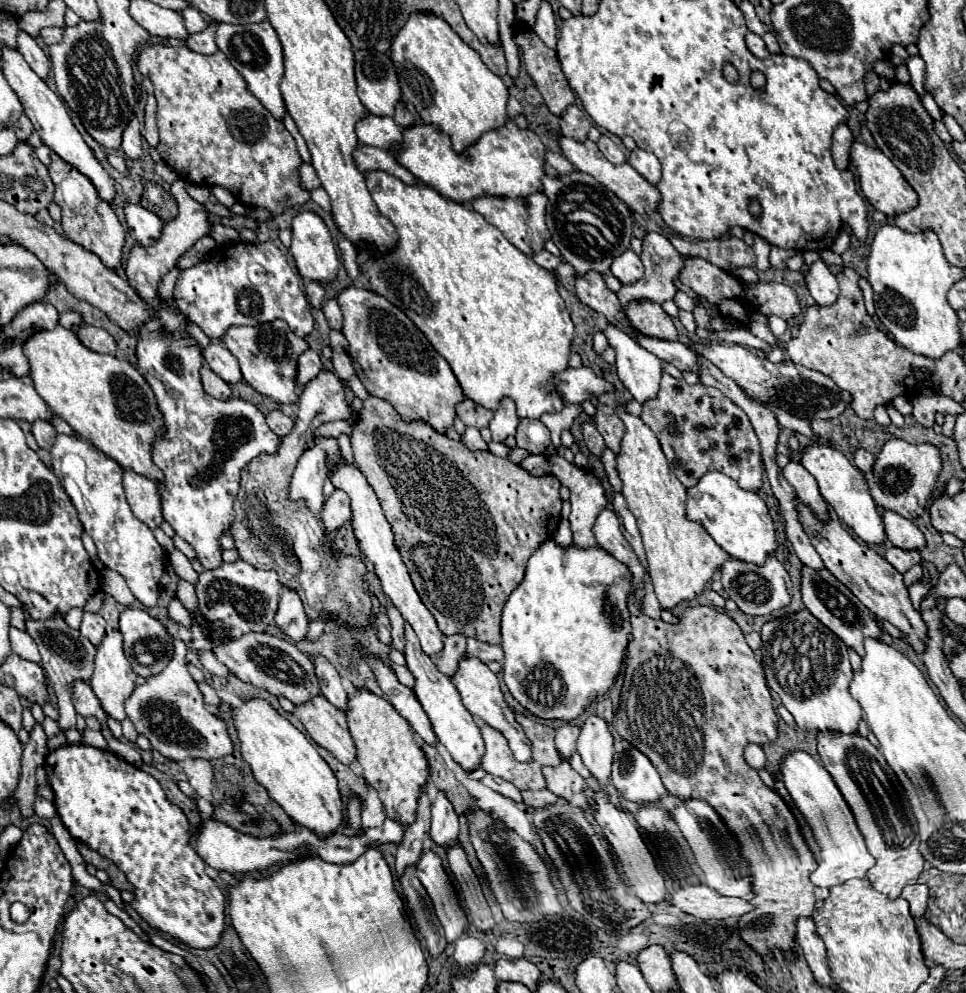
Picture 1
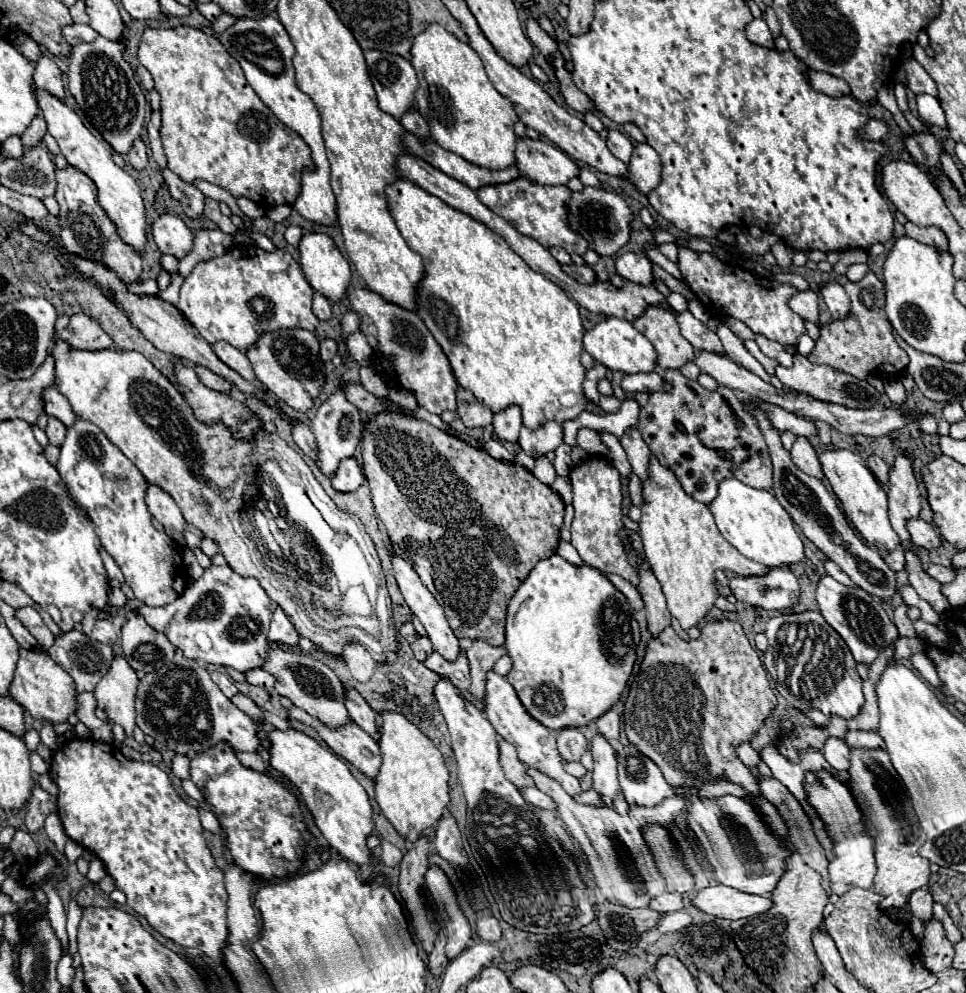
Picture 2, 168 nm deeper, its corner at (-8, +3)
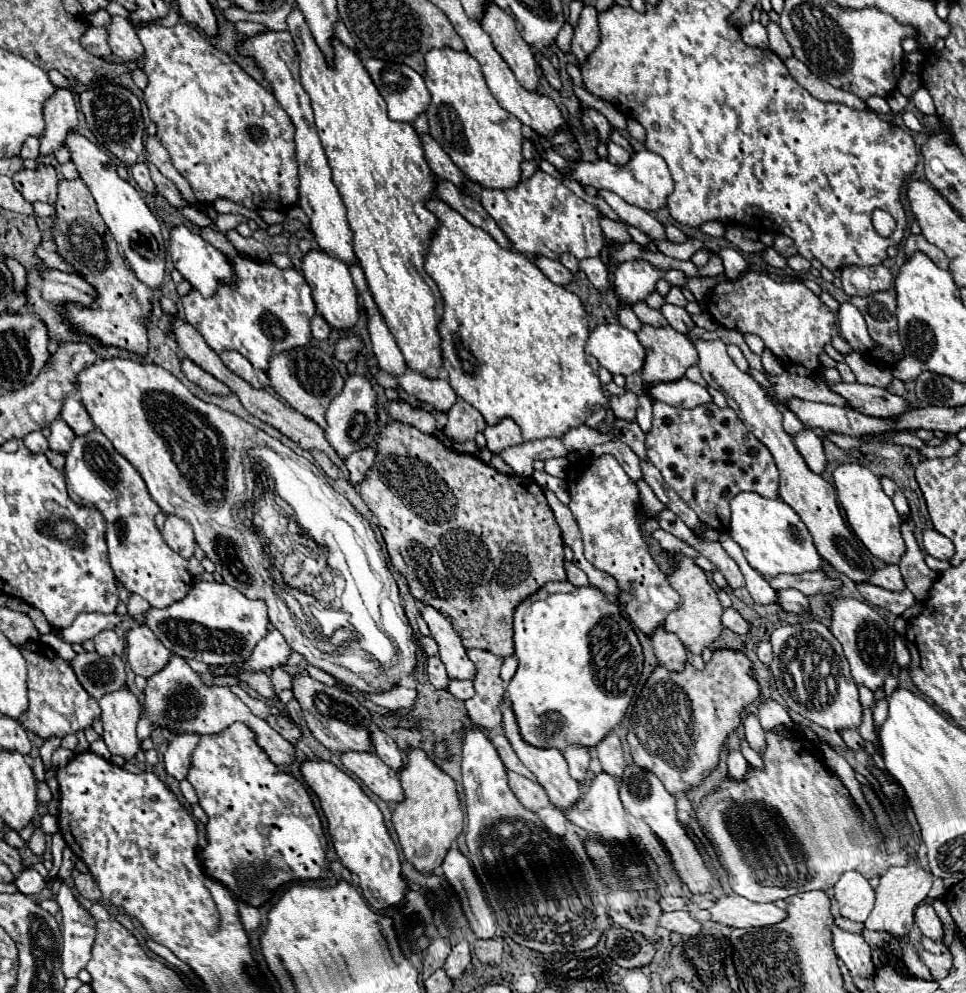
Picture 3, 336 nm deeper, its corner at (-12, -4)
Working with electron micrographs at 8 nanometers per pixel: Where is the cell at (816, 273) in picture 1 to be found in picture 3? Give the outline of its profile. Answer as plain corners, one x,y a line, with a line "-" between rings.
850,301
840,303
838,321
840,321
840,331
842,331
844,339
850,343
850,347
854,351
864,353
864,351
872,349
872,339
868,337
864,317
860,315
860,311

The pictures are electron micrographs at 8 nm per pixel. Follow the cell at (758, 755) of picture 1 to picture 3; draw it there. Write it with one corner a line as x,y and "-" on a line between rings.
730,751
728,755
728,773
732,779
742,779
748,771
748,761
740,751

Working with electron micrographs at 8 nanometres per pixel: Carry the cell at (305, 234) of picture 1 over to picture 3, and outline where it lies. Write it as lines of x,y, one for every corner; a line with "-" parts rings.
312,249
302,259
302,273
312,289
316,309
336,329
350,329
358,321
358,293
344,261
330,257
322,249

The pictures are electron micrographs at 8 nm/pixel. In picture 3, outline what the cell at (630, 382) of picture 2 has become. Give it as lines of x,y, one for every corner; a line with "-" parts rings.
682,377
678,381
650,385
648,397
654,401
662,401
662,403
668,403
674,407
686,407
686,409
692,409
696,405
704,405
704,403
712,401
706,387
696,385
696,383
688,381
686,377

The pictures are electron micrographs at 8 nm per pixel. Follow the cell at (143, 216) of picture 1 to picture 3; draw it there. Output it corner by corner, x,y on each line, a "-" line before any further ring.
184,225
174,227
170,231
170,249
168,251
170,251
170,257
172,257
174,267
204,297
210,297
216,291
216,287
218,287
220,281
232,281
232,265
228,263
228,259
218,249
214,249
212,245
208,245
198,233
192,233

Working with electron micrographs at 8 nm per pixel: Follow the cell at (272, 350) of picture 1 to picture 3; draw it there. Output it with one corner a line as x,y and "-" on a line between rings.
304,345
290,351
274,353
270,357
268,369
266,369
270,387
296,411
300,411
304,417
316,421
320,427
324,427
324,411
330,405
330,401
340,393
344,387
344,381
334,365
334,357
324,353
318,347

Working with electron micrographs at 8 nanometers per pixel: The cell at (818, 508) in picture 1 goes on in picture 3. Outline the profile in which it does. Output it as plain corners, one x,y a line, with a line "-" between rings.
812,429
800,431
794,435
794,445
800,451
800,455
804,457
808,469
812,473
820,475
824,471
826,457
824,457
824,449
822,449
822,439
818,437
818,433

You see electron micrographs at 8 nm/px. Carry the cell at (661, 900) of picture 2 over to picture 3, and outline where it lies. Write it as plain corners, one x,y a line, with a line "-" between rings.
670,911
660,915
660,925
668,931
676,931
682,935
696,935
700,931
700,923
690,917
688,911

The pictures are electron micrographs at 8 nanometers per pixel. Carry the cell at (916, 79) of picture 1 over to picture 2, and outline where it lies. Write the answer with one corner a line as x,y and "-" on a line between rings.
918,94
916,96
916,104
918,104
918,114
926,124
936,124
940,128
946,128
946,116
944,110
940,108
940,102
930,96
930,94

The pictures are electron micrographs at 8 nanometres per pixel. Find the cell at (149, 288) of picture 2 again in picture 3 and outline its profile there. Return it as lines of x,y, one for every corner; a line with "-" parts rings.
38,247
38,249
36,249
36,255
38,255
48,267
52,267
52,269
60,269
60,271
64,271
64,273
78,273
72,265
68,265
66,261
62,261
62,257
60,257
58,253
48,253
48,251
44,251
42,247

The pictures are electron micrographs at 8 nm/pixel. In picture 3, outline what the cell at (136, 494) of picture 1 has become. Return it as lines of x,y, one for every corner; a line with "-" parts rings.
166,515
166,523
162,529
162,537
168,543
170,549
174,549
184,559
190,559
194,555
194,531
192,525
176,515

